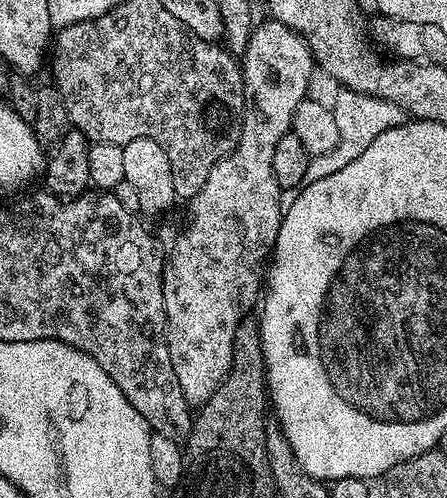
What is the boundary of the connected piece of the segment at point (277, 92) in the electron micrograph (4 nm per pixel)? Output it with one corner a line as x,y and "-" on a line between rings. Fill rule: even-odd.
265,18
265,21
258,23
254,27
251,38
247,42
247,46
243,49
245,61
240,61
241,83
243,85
243,101
245,100
245,108
240,109
241,114
241,133
239,134
239,142
235,146
235,150
231,154
227,154
219,162
215,162
215,166
211,166
211,174
207,174
207,182
203,182
203,190
199,190
199,194
195,194
193,199
188,201
190,224
181,232
181,237
173,244
173,249
167,252
165,260
165,271
161,273
161,281
163,282
163,306
165,307
165,337
167,338
167,350
171,354
171,366
175,370
175,378
179,378
179,386
185,395
185,401
190,406
200,406
207,402
207,398
211,398
211,394
215,394
215,390
223,382
223,378
229,373
229,367
233,361
233,347
235,346
235,332
241,320
246,319
249,307
253,303
258,303
259,297
263,292
263,277
266,275
267,261
270,259
273,247
277,241
279,234
279,226
283,215
283,200
281,204
281,196
283,189
279,186
279,182
275,178
275,166
271,164
271,158
275,155
275,146
279,143
279,138
283,138
283,134
287,134
293,127
293,115
295,110
299,110
299,106
310,95
309,79
315,73
315,61
311,50
307,46
307,42
299,34
295,34
295,30
291,30
287,26
283,26
283,22
272,18

